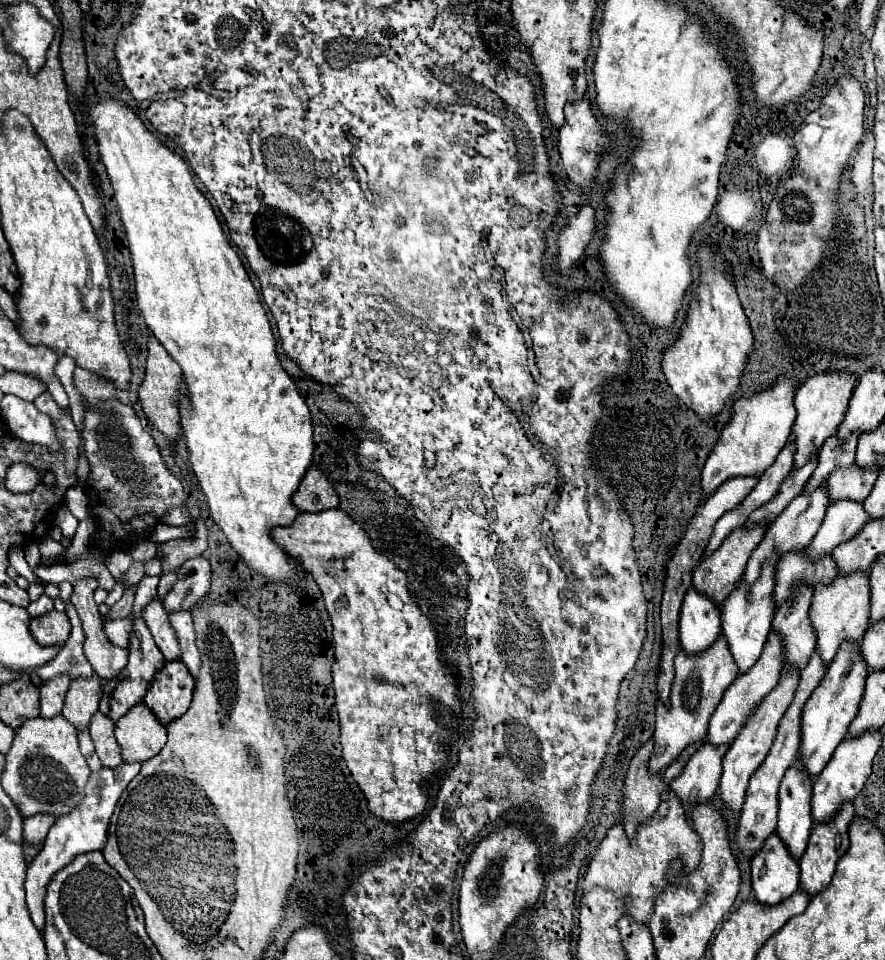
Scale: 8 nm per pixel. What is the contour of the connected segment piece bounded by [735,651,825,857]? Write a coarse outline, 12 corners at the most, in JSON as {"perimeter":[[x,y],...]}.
{"perimeter":[[817,651],[745,795],[737,851],[753,857],[777,825],[777,791],[801,745],[801,709],[825,669]]}

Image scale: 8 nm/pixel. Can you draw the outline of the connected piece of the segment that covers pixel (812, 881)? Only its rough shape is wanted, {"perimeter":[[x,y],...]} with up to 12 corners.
{"perimeter":[[853,803],[829,825],[813,827],[799,859],[801,889],[817,895],[831,883],[849,847]]}

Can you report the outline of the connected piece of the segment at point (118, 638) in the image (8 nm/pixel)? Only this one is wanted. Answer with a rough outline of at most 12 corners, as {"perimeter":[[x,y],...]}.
{"perimeter":[[133,615],[105,623],[113,645],[129,649]]}

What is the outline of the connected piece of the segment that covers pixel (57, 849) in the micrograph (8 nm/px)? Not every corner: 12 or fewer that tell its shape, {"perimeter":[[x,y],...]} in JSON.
{"perimeter":[[141,763],[101,767],[57,817],[27,869],[27,907],[45,925],[51,875],[103,849],[109,819]]}

